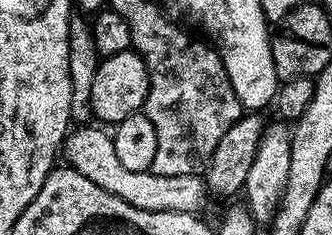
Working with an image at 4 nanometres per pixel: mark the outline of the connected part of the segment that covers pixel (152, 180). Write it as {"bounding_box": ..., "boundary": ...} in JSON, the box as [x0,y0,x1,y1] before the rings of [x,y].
{"bounding_box":[62,124,209,214],"boundary":[[[85,124],[72,129],[62,143],[62,153],[72,169],[87,177],[99,188],[119,196],[125,203],[141,211],[171,211],[184,214],[201,212],[209,200],[208,186],[202,175],[188,174],[187,176],[159,176],[153,171],[130,172],[119,161],[116,155],[112,135],[102,127]]]}

